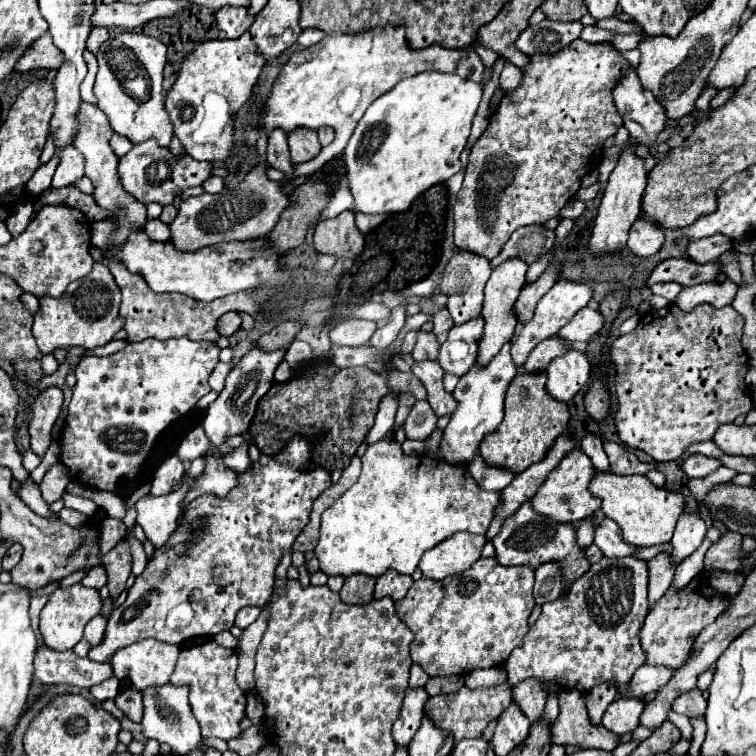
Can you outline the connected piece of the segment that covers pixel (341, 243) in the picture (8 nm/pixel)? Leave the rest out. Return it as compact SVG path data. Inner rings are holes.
M345 210L329 220L321 220L313 232L313 246L321 254L353 258L361 254L363 244L363 234L355 226L355 214L351 210Z

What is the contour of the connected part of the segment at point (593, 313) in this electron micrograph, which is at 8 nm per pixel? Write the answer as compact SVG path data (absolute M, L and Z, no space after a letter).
M583 308L579 310L561 330L559 336L565 340L591 340L599 330L603 328L603 318L595 308Z

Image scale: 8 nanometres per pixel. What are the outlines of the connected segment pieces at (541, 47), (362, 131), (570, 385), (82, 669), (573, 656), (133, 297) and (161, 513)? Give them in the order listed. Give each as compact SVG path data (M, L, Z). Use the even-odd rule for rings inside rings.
M543 20L535 28L523 30L519 38L515 40L515 46L527 54L555 54L563 46L571 44L575 38L579 38L579 30L583 28L581 22L551 22Z
M427 70L427 72L421 72L421 74L415 74L415 76L409 76L405 80L401 80L393 90L389 90L387 94L379 96L365 112L365 116L359 120L351 140L347 142L345 150L343 150L343 160L345 160L345 168L347 168L347 182L349 182L349 188L351 188L351 194L355 196L355 208L353 212L363 212L363 214L393 214L393 212L405 212L411 202L423 194L425 190L429 190L431 186L435 184L443 184L447 182L453 174L457 174L461 170L461 164L459 164L459 154L461 150L465 148L465 142L467 142L467 136L469 136L469 130L471 130L471 122L475 118L475 112L477 112L477 106L481 102L481 94L483 94L483 88L473 82L473 80L465 80L465 78L457 78L457 74L445 74L445 72L437 72L437 70Z
M567 350L547 366L547 392L555 400L569 402L589 380L591 364L579 350Z
M43 648L35 654L35 680L43 684L71 684L79 688L91 688L111 676L113 670L109 662L79 658L73 650L57 652Z
M601 558L597 564L591 564L589 570L571 584L563 598L543 604L541 616L523 638L523 644L517 646L503 664L509 676L509 684L515 686L527 678L539 678L545 682L559 680L563 688L575 688L587 694L593 686L605 680L613 680L617 688L623 688L631 680L631 674L645 662L645 654L639 644L639 630L649 612L647 586L649 568L641 558Z
M111 250L107 252L107 266L109 266L111 274L115 276L115 282L123 294L119 314L125 318L125 330L127 330L129 342L141 342L145 338L165 340L165 338L179 338L179 336L189 336L191 340L215 342L219 338L219 334L215 330L219 316L223 316L229 310L245 310L245 312L253 312L253 316L257 318L257 312L259 312L255 302L245 292L231 294L227 298L217 298L213 302L199 302L199 300L187 298L183 294L155 294L147 286L145 278L141 278L141 274L129 272L127 266L123 262L119 262L119 258L115 254L111 254Z
M185 480L185 484L171 494L165 496L145 494L135 502L137 522L143 526L145 536L153 542L153 546L163 546L171 532L175 530L181 514L181 502L189 486L191 480Z

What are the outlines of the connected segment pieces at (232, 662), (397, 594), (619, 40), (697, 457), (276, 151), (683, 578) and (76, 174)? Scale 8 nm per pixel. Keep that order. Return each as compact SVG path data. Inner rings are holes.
M205 642L201 646L193 646L181 650L175 670L171 674L171 682L175 686L189 688L189 704L193 716L201 726L203 738L217 736L223 740L231 740L241 736L239 722L245 716L245 692L235 682L237 670L237 652L217 646L215 642Z
M387 570L385 574L381 574L377 578L377 584L375 584L375 598L383 598L383 596L389 596L393 600L401 600L407 590L411 588L413 584L413 578L411 576L405 576L405 574L397 574L395 570Z
M617 34L613 38L613 42L615 42L615 46L619 46L619 50L633 50L641 40L643 40L641 34Z
M691 454L683 460L683 470L689 478L705 478L711 472L715 472L721 466L719 458L703 456L703 454Z
M275 128L275 132L269 134L269 142L267 142L267 164L285 172L287 180L291 180L291 170L293 164L289 160L289 146L287 146L287 132L283 132L281 128Z
M707 538L703 540L703 544L699 546L697 552L693 552L689 558L685 558L677 568L675 568L675 576L673 576L673 590L679 592L681 588L685 588L701 570L703 570L703 558L705 558L705 552L709 550L711 542L707 542Z
M65 146L61 150L61 162L53 176L53 188L71 186L81 176L83 176L83 156L73 146Z

